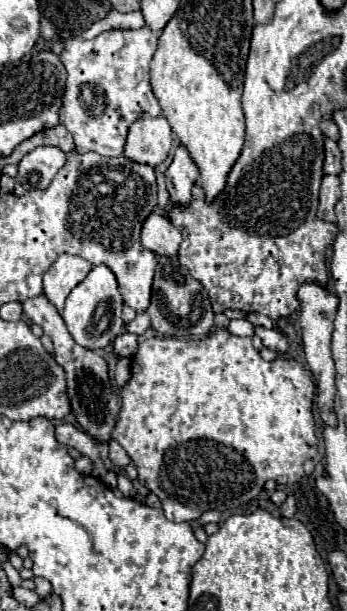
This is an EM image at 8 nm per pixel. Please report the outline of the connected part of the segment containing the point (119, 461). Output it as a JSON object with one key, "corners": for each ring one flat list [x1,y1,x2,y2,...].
{"corners":[[116,440,110,442,110,460,112,460,112,464,114,464,118,470,124,470,124,468,130,464,128,454,124,452,124,448,122,448]]}

